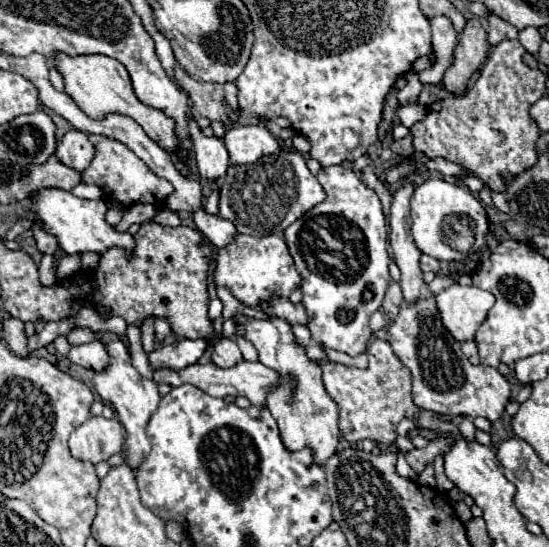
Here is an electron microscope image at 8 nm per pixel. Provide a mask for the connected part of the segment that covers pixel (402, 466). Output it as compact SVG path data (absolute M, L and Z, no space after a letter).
M399 453L399 455L397 455L395 469L397 469L397 473L399 473L401 477L405 477L405 479L409 479L409 481L417 481L417 473L409 467L409 463L407 463L407 461L405 461L405 457L403 457L403 453Z

